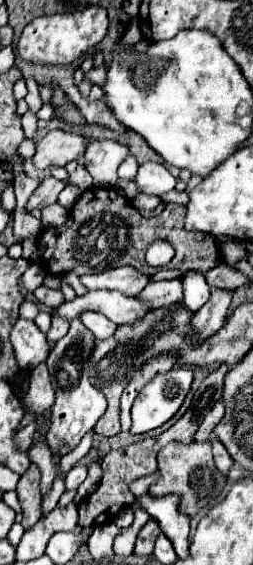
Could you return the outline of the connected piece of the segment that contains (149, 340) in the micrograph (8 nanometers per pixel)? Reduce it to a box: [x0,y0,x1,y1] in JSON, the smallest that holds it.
[91,304,193,436]

